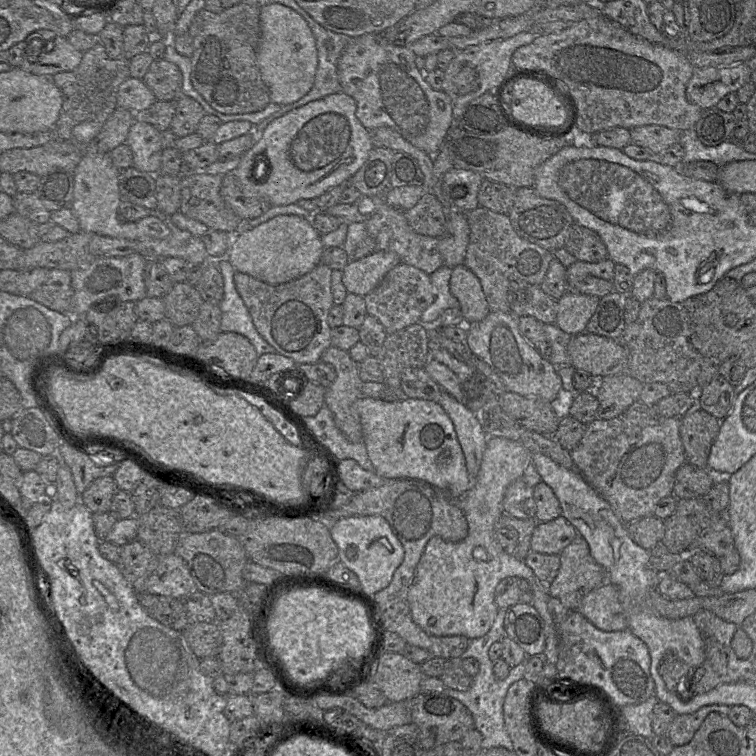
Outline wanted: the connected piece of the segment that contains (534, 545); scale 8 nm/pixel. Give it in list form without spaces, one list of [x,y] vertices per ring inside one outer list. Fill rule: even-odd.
[[[560,515],[551,521],[537,523],[531,536],[530,548],[532,552],[560,555],[577,536],[575,527]]]

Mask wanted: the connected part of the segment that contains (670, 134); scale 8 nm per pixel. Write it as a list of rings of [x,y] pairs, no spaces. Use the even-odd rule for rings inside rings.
[[[660,125],[638,126],[630,129],[631,143],[654,154],[661,154],[673,144],[680,142],[682,131]]]

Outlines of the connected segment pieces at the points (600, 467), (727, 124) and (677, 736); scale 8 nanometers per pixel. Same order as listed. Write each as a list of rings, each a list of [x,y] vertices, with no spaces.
[[[638,400],[617,417],[597,417],[591,421],[581,441],[571,451],[575,469],[609,503],[623,523],[652,516],[658,502],[673,495],[676,471],[686,462],[685,448],[680,436],[680,421],[681,418],[678,417],[663,417],[657,413],[654,405]]]
[[[717,106],[703,109],[695,124],[699,140],[706,146],[717,146],[728,141],[737,125],[732,112],[723,112]]]
[[[712,704],[703,706],[691,714],[677,714],[667,730],[667,737],[673,746],[687,744],[711,712],[727,715],[731,706]]]

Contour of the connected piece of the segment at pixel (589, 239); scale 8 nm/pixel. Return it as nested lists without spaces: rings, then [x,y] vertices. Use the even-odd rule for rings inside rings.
[[[575,222],[564,248],[582,262],[596,263],[608,258],[607,248],[599,235]]]

